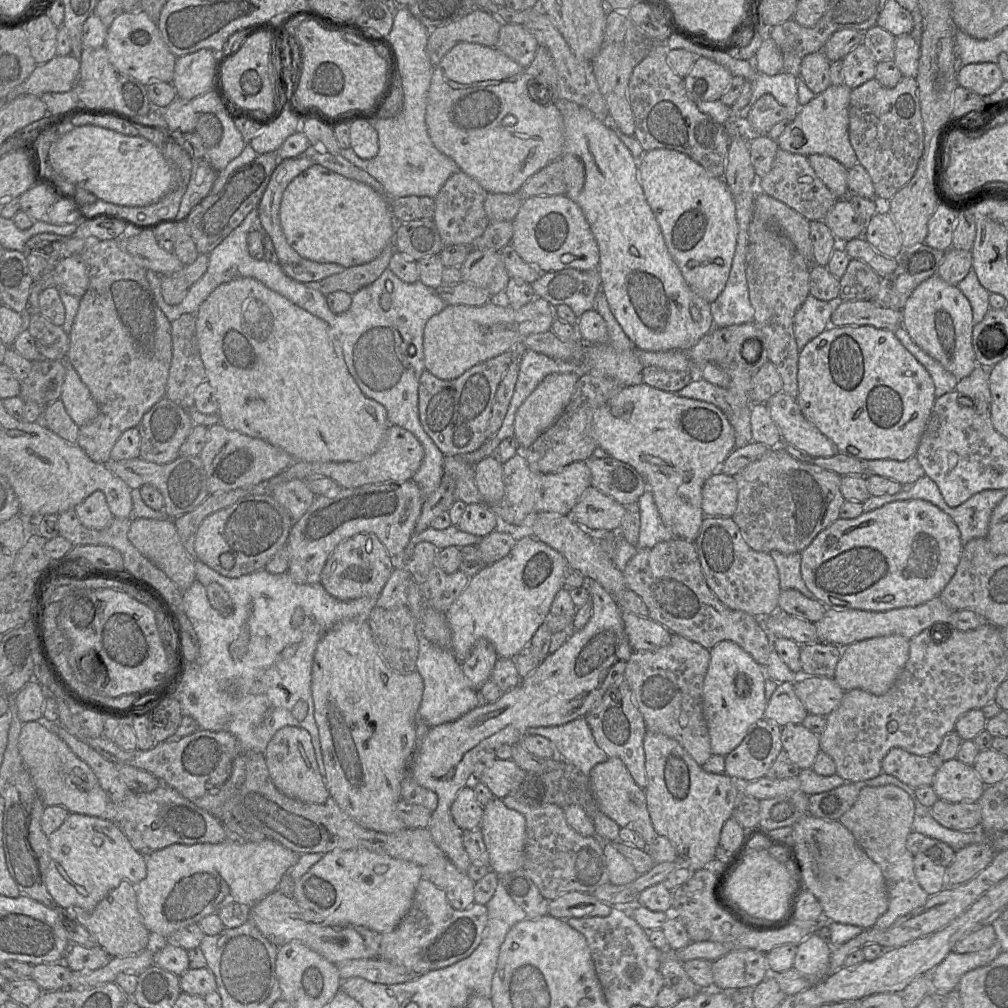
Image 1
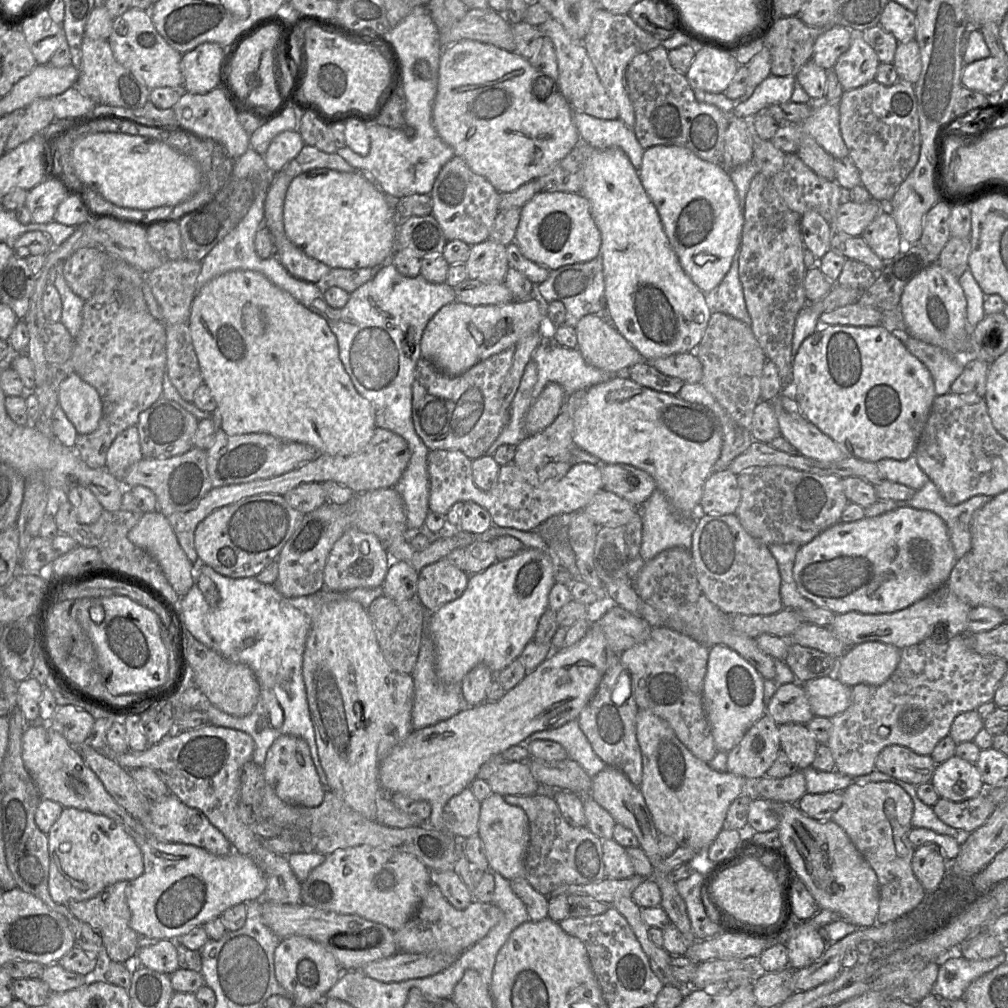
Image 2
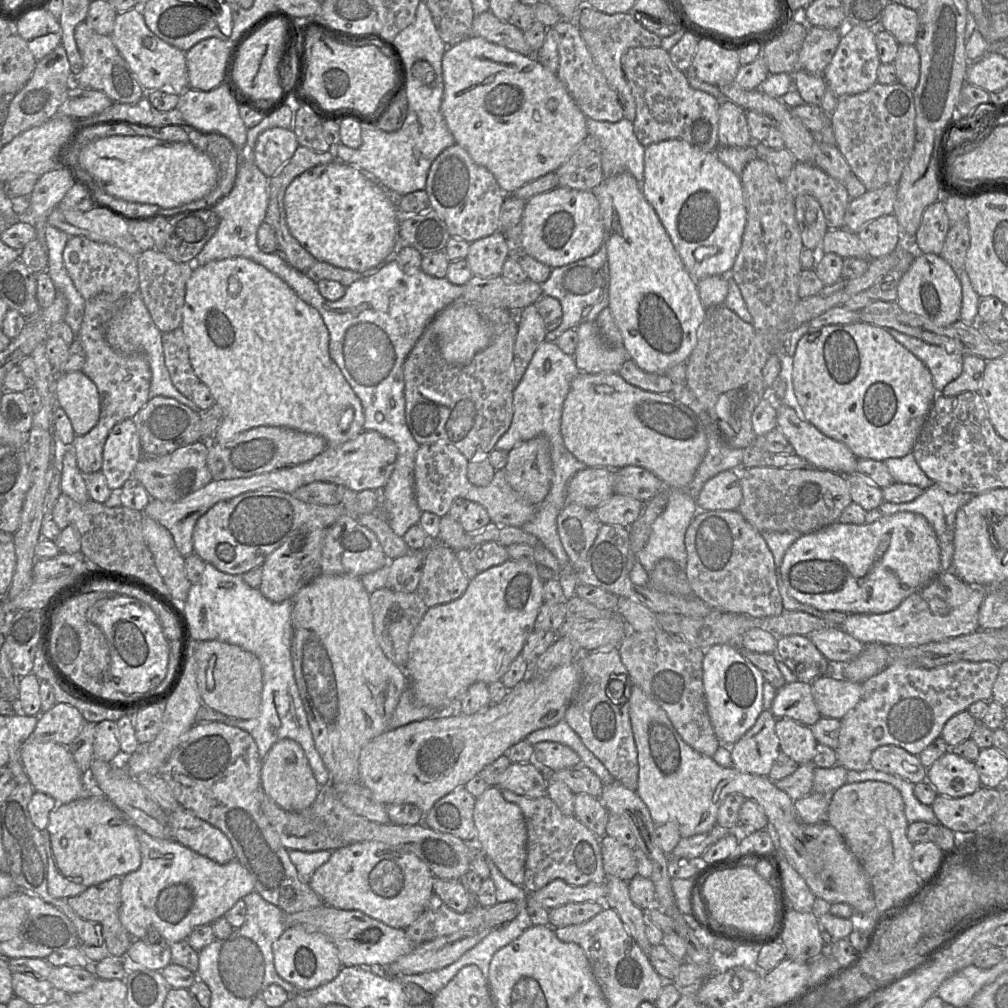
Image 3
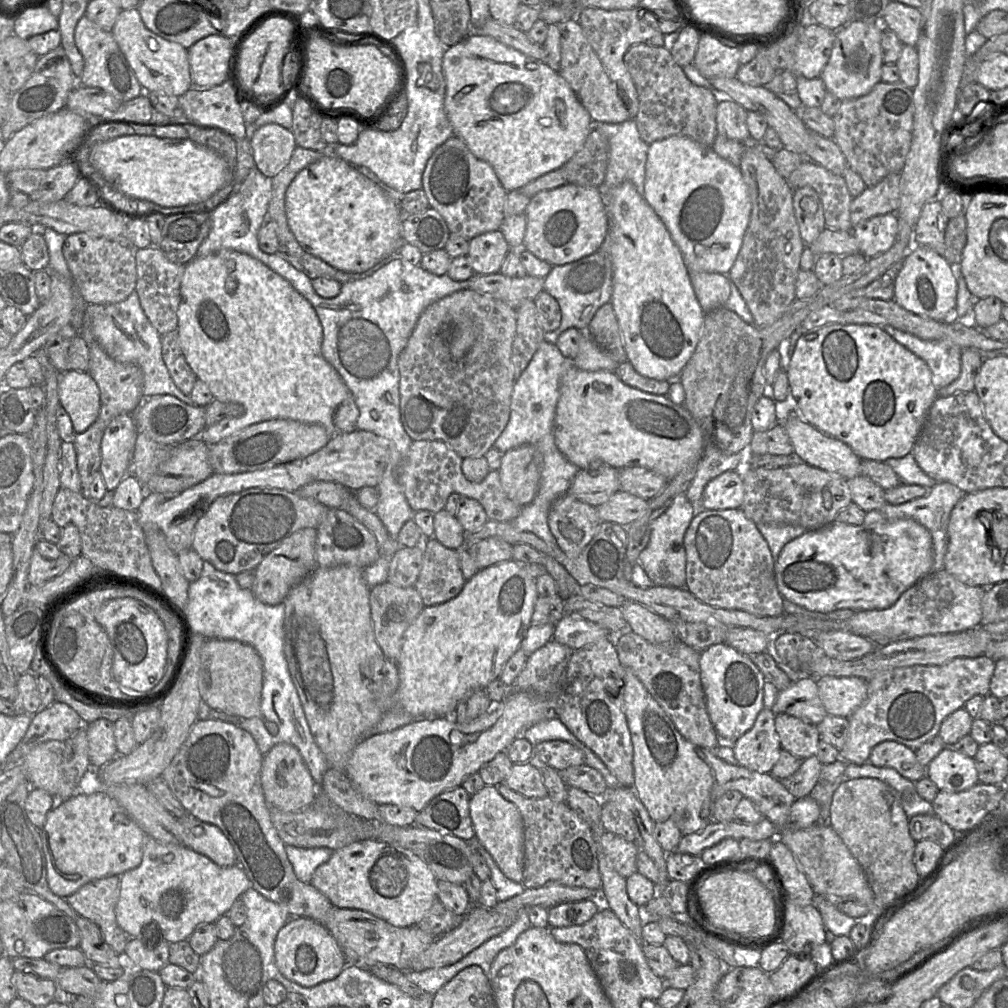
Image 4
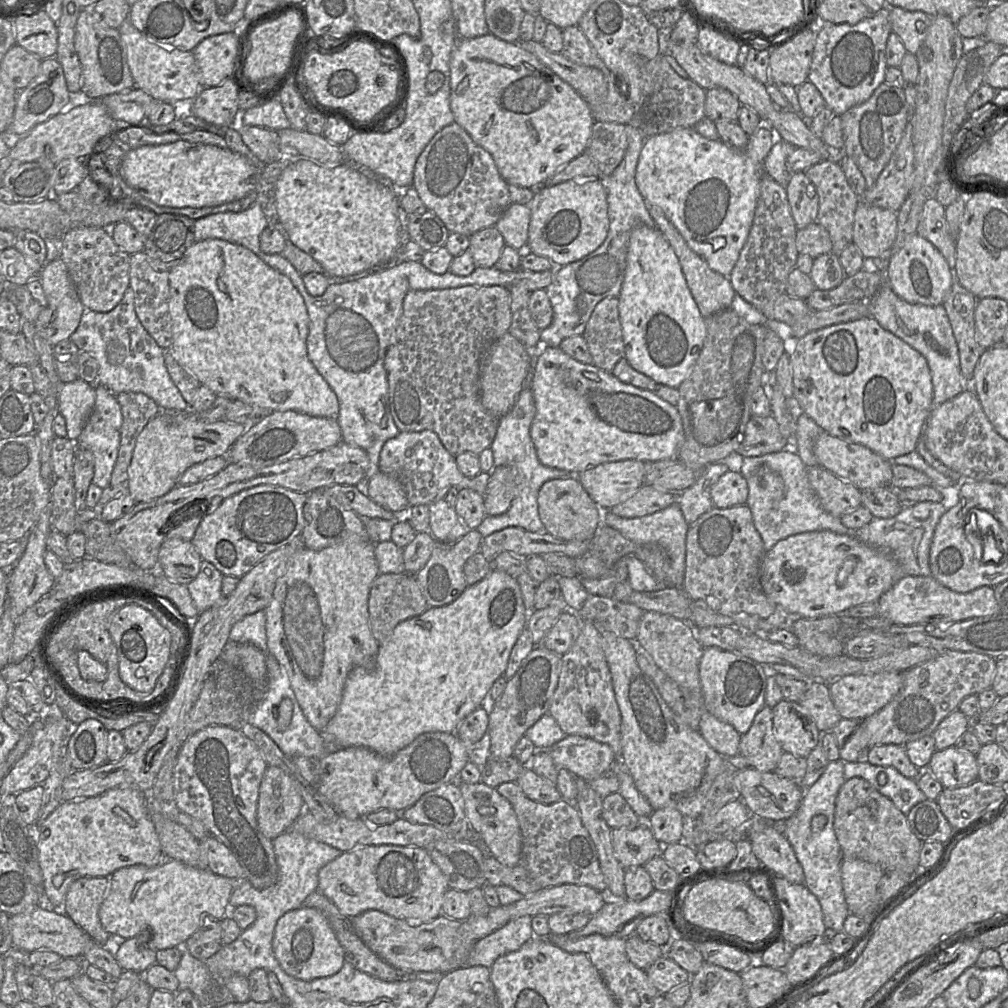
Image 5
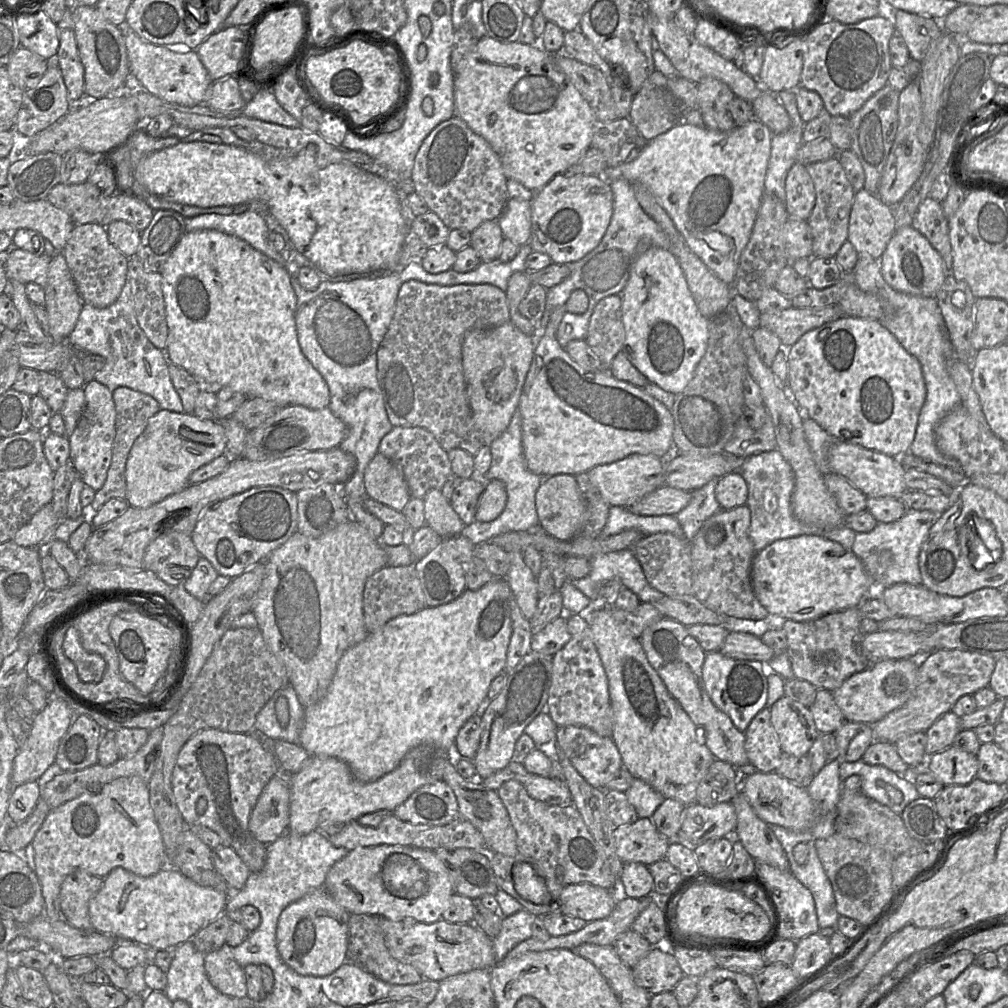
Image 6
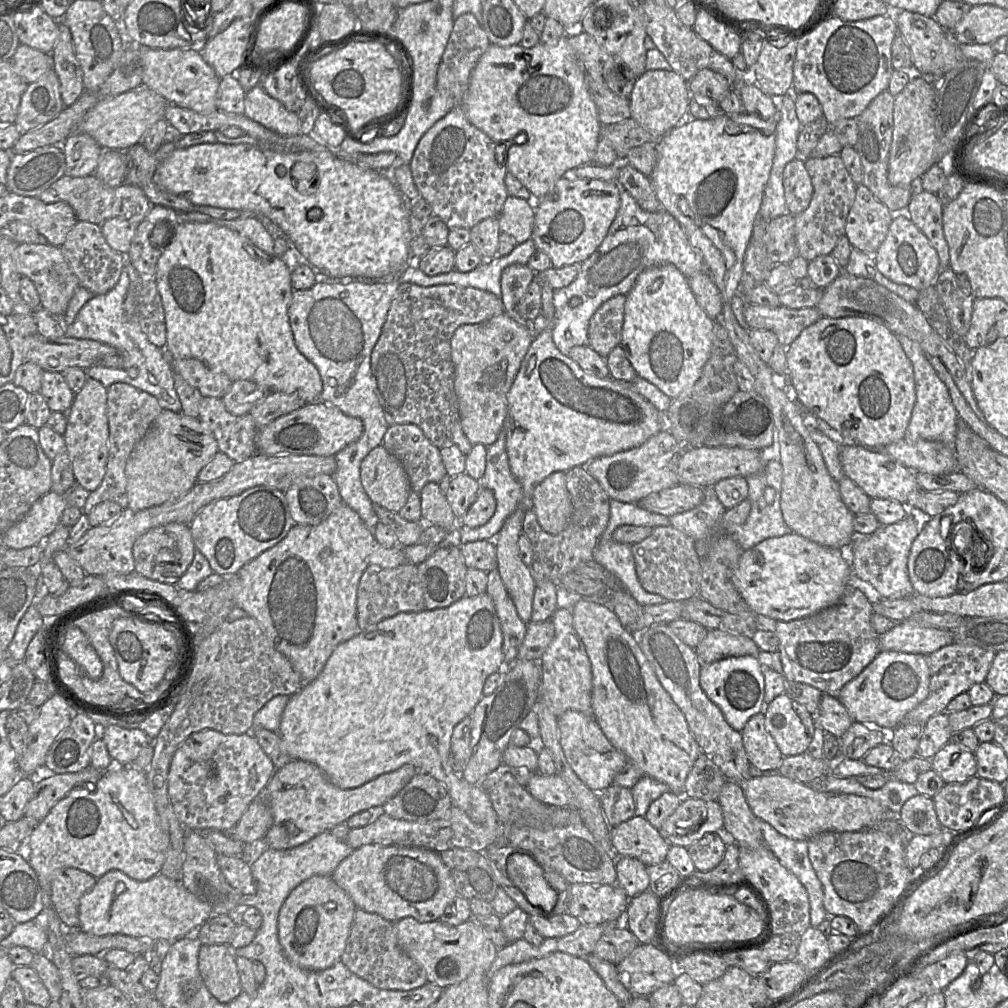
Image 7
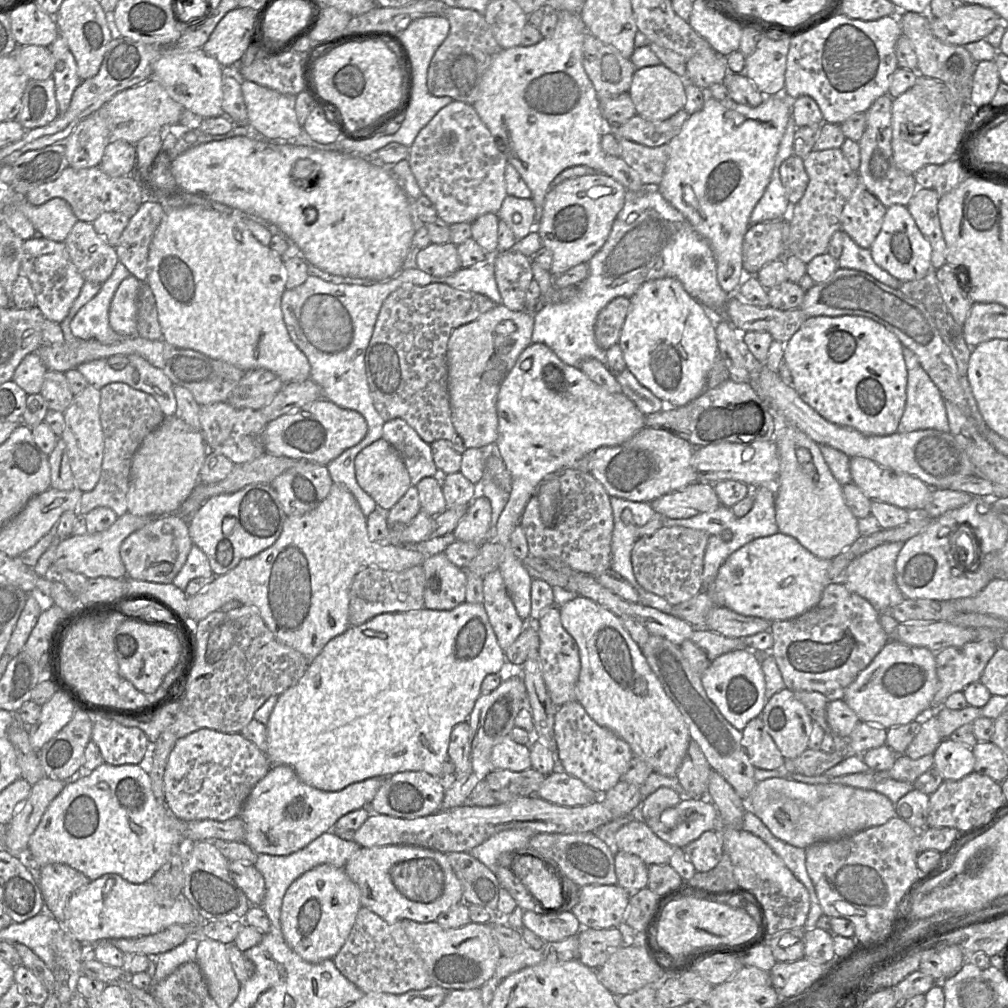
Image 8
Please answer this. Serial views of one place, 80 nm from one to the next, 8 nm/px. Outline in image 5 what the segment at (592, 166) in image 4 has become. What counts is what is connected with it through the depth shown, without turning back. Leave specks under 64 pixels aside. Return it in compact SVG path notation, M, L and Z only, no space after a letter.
M595 121L586 150L599 167L599 177L603 181L613 173L624 158L628 147L625 124Z

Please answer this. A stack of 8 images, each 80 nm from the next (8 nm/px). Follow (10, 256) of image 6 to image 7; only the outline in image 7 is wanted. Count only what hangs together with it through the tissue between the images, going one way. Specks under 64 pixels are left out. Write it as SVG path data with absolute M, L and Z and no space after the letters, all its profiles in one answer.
M21 243L17 245L17 269L35 285L40 297L40 307L53 316L64 316L68 303L79 285L60 247L46 244Z

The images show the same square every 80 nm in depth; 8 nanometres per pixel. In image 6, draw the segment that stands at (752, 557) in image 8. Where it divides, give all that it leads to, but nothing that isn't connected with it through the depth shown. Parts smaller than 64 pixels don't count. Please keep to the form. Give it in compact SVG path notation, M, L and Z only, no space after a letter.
M808 534L774 541L756 553L751 579L756 597L769 614L798 622L858 607L869 595L876 597L874 580L858 557L823 535Z

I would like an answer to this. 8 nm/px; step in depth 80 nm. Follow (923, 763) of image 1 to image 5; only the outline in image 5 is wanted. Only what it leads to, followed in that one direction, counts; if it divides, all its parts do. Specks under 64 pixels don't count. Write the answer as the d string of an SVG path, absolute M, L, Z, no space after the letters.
M895 744L876 745L864 754L864 759L876 766L890 766L909 779L917 779L922 770L911 763L904 746Z

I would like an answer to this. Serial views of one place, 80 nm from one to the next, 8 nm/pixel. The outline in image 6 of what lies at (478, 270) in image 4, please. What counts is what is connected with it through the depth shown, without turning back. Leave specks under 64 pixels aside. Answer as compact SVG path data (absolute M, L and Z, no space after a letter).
M489 220L471 232L470 245L475 249L482 262L490 262L499 259L504 238L498 221Z

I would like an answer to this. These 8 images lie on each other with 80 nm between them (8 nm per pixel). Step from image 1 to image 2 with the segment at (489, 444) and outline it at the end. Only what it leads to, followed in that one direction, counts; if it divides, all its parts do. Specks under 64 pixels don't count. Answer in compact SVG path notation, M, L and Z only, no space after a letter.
M551 340L542 342L533 352L529 362L527 363L519 387L515 393L509 408L510 418L506 426L503 428L497 439L489 447L485 455L492 456L496 449L503 445L509 444L516 446L526 437L524 430L524 418L547 384L554 382L562 386L565 393L565 400L574 392L580 389L588 389L589 387L602 383L603 377L595 370L595 367L587 364L578 350L578 348L562 347Z

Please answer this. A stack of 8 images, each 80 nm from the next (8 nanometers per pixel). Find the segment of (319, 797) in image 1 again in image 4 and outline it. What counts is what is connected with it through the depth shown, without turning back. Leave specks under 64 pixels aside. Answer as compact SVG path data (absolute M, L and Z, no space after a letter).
M288 743L275 745L263 757L261 786L265 800L271 809L297 812L311 805L318 796L314 781L298 749Z

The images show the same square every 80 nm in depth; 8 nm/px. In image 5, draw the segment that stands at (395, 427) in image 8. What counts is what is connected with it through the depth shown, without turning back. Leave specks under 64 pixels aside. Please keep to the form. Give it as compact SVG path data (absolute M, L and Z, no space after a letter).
M431 430L401 432L385 442L380 452L379 469L395 477L406 491L409 505L430 505L441 499L452 487L471 489L481 496L485 494L491 473L480 472L473 478L464 476L451 455Z

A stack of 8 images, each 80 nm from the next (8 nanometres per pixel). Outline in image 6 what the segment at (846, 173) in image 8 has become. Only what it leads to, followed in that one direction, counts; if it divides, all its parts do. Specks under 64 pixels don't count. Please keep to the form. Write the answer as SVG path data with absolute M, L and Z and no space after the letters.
M838 156L806 166L815 192L815 206L807 219L813 240L814 257L835 257L841 246L848 240L848 226L855 190L849 182Z

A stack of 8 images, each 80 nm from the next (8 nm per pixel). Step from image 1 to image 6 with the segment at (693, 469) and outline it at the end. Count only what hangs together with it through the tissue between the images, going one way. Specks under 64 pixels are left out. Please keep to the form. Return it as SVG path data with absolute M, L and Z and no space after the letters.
M566 307L553 309L543 335L537 339L518 403L527 468L539 476L575 476L588 472L597 465L609 464L632 454L668 458L674 448L674 422L671 411L642 388L614 378L609 371L586 368L576 363L556 339L556 331L565 310Z

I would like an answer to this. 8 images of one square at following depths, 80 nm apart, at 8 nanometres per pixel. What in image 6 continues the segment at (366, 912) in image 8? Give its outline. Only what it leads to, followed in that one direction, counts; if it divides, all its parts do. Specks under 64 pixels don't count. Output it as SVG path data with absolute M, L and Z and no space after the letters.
M351 914L347 961L384 982L395 985L412 985L423 980L421 974L411 965L395 959L385 944L384 933L379 925L379 916L368 914Z

